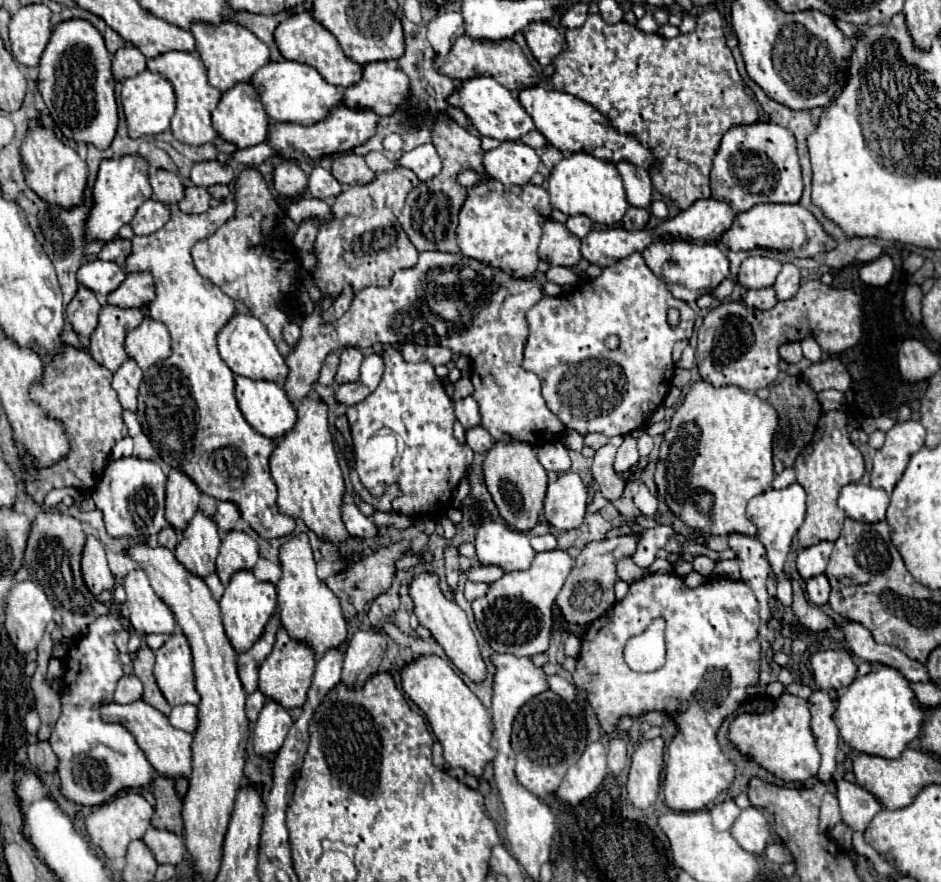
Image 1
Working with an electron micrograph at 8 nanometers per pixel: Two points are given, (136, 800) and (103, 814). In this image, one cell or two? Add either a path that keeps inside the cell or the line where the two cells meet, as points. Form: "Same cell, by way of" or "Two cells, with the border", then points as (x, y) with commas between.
Same cell, by way of (120, 807)

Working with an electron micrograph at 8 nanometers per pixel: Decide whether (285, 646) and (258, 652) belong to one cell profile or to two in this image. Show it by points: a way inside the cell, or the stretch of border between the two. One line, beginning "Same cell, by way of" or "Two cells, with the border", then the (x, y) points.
Two cells, with the border (258, 690), (260, 665), (272, 652), (276, 633), (281, 626)

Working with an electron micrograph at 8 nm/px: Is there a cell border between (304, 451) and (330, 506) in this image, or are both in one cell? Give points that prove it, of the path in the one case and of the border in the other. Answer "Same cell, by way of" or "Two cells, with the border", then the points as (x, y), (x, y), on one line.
Same cell, by way of (334, 488)

